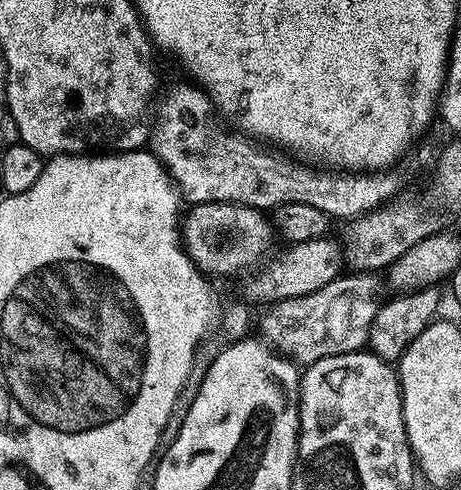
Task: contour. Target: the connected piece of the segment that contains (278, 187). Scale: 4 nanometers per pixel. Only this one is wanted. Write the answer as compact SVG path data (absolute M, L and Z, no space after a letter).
M191 82L175 84L163 97L158 97L157 108L159 113L154 113L153 123L149 128L149 150L159 160L159 164L171 177L171 183L177 189L180 197L188 205L208 204L243 204L247 208L270 210L281 204L304 204L317 206L328 218L343 216L350 218L360 216L364 212L376 207L380 199L379 188L370 184L367 178L352 178L347 174L336 174L332 179L310 175L305 171L296 171L277 160L268 159L268 156L259 156L254 149L247 148L242 141L232 140L230 136L223 136L215 129L211 120L213 113L211 99L202 88L195 88Z

